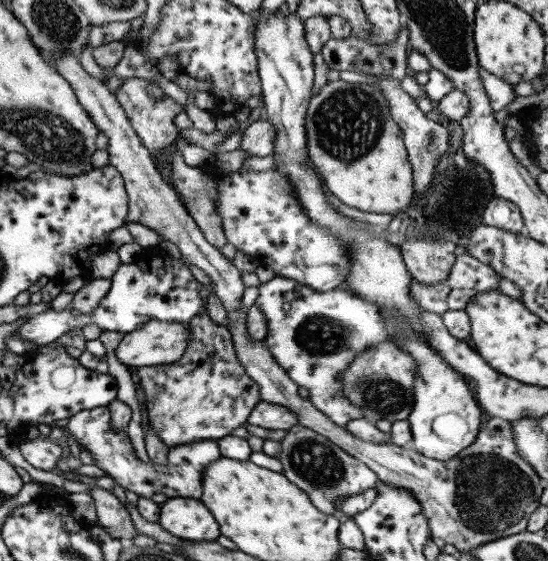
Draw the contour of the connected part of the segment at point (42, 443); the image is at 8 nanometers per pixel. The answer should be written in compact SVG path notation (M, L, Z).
M42 436L20 444L20 451L33 467L43 471L55 471L59 458L66 453L61 442L50 441Z

